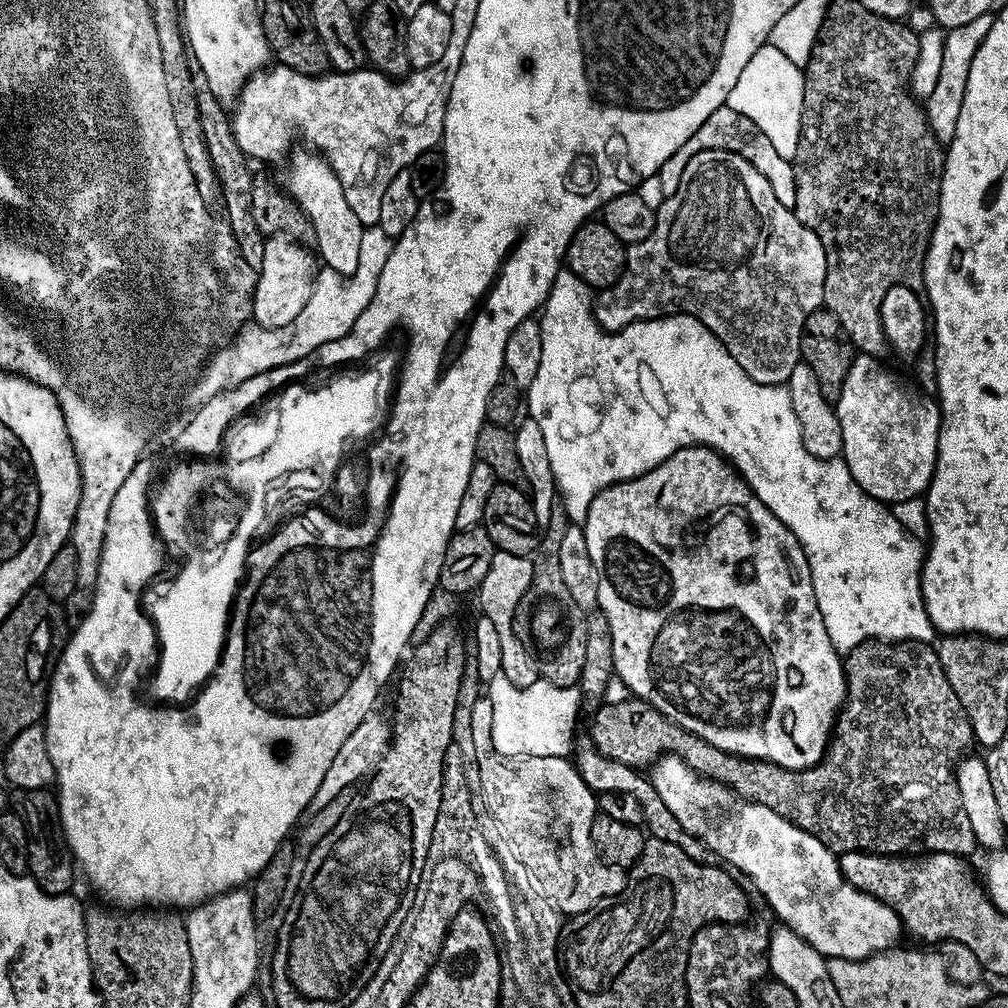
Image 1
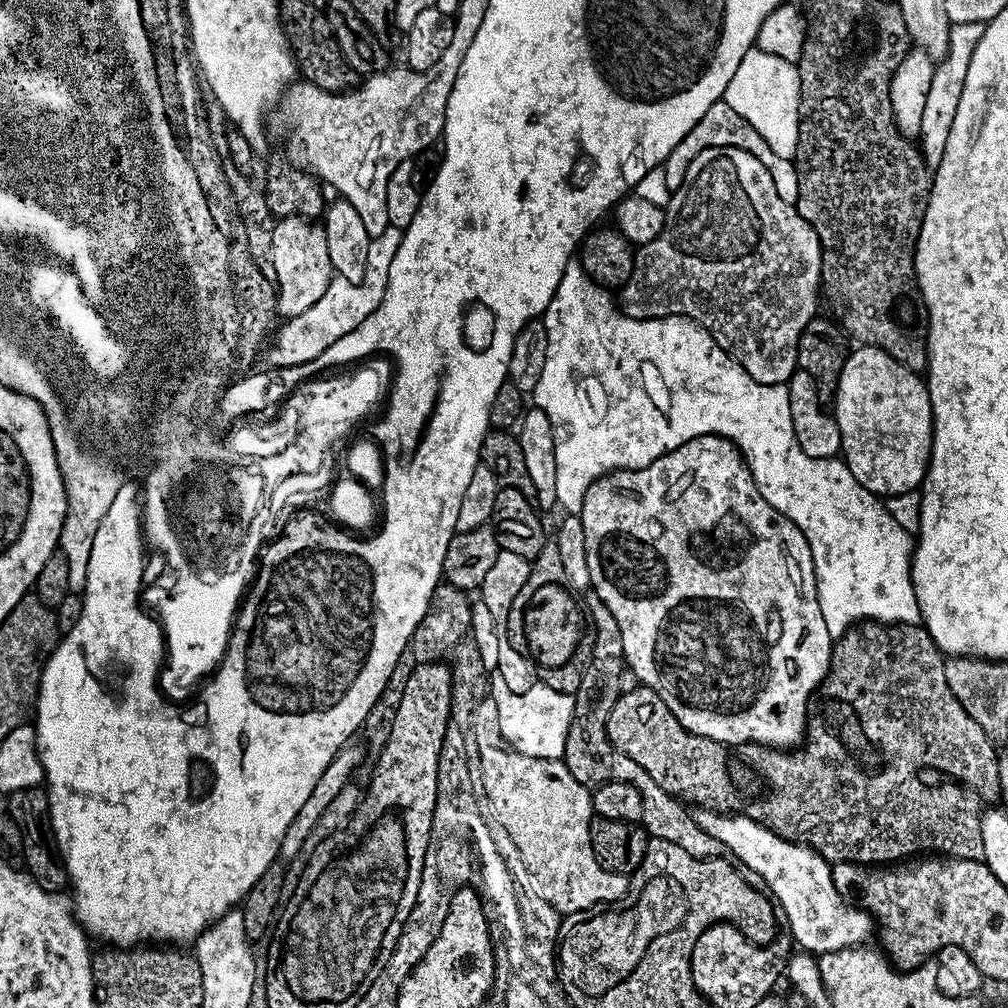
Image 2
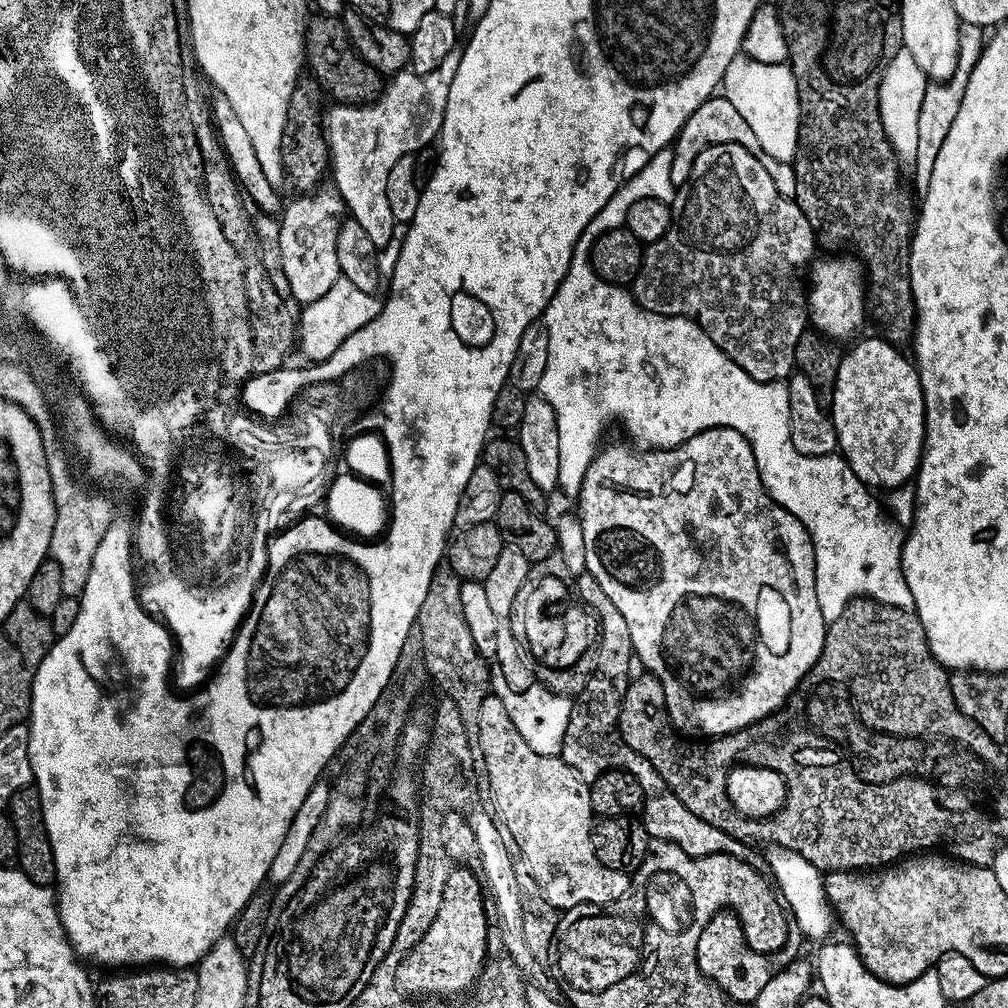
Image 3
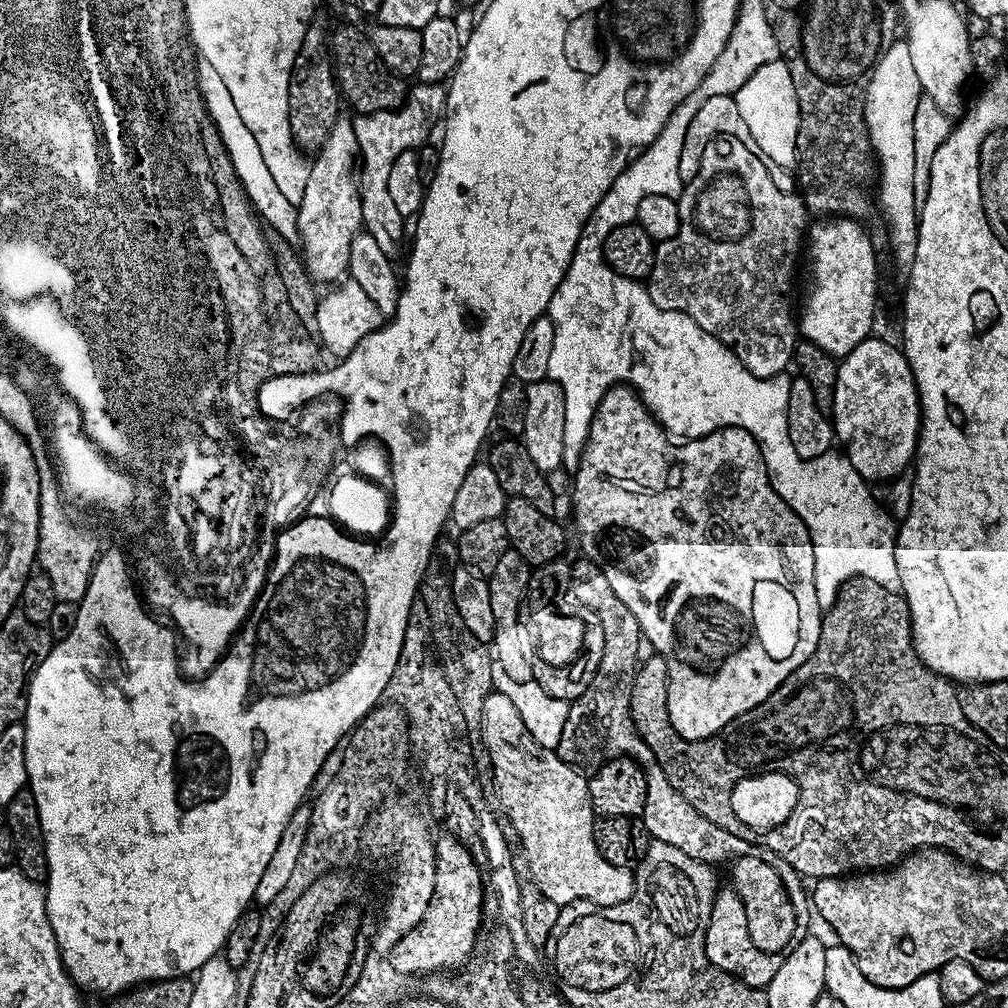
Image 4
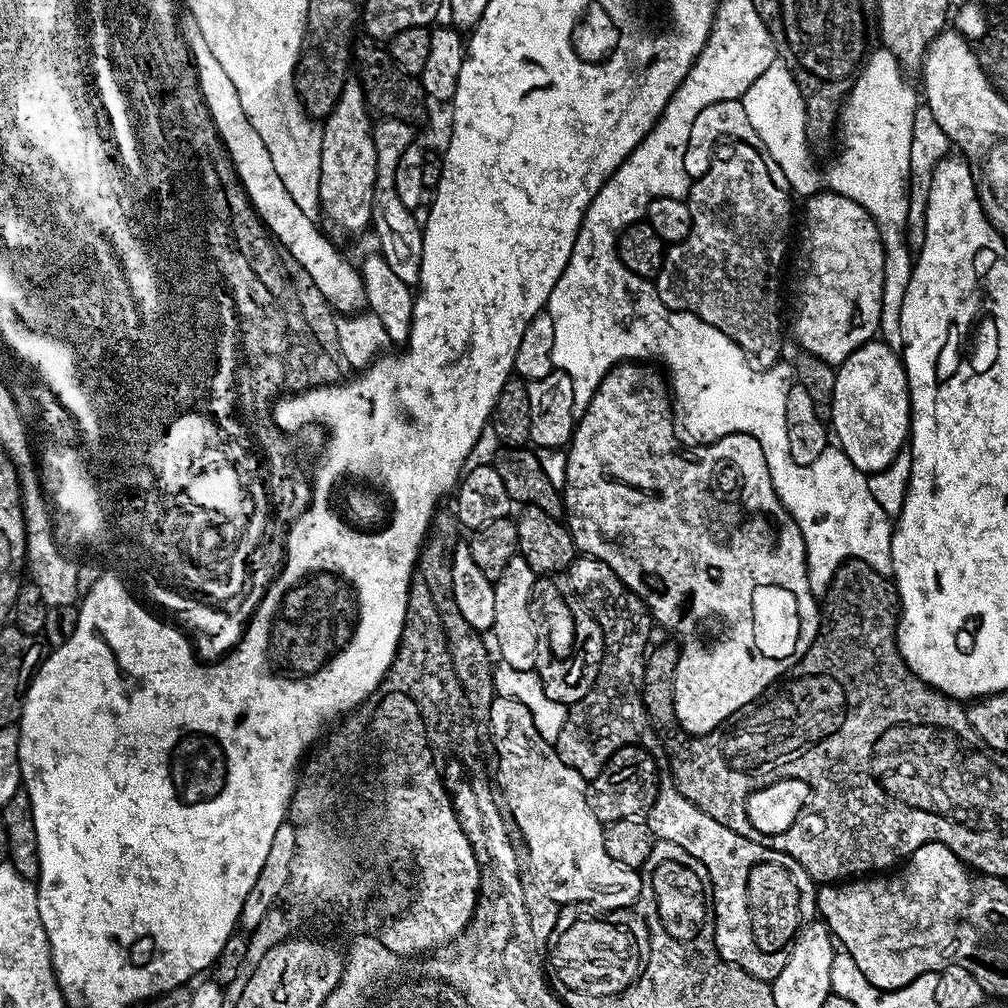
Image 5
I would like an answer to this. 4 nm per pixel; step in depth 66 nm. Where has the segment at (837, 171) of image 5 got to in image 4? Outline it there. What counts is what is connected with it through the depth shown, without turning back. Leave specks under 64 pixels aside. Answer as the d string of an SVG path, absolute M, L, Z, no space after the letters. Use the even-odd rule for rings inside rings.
M897 38L887 45L883 49L882 55L877 59L875 68L872 69L868 77L868 87L864 93L864 120L868 123L868 135L872 141L872 149L875 157L878 159L878 176L880 172L880 204L878 200L878 208L884 211L884 216L888 219L888 232L890 234L890 244L892 246L892 260L896 263L896 268L901 274L907 274L912 270L912 263L914 262L914 254L916 253L916 247L918 246L918 197L913 192L914 186L914 109L918 106L922 95L922 89L918 82L918 74L914 70L914 62L910 59L910 46L907 39Z

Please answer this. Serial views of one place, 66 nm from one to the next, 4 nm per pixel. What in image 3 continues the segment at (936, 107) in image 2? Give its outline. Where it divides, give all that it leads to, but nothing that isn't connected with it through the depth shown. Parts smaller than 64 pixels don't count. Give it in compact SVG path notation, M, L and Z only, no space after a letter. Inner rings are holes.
M964 24L960 30L960 45L958 46L958 66L954 66L954 74L943 82L929 83L928 89L922 98L922 106L918 112L918 150L914 170L916 180L920 186L926 186L930 182L930 174L934 168L934 161L938 156L938 150L942 148L942 142L946 140L946 134L950 132L950 125L962 104L962 94L966 92L966 82L970 82L970 74L980 57L986 43L985 29L977 24Z

